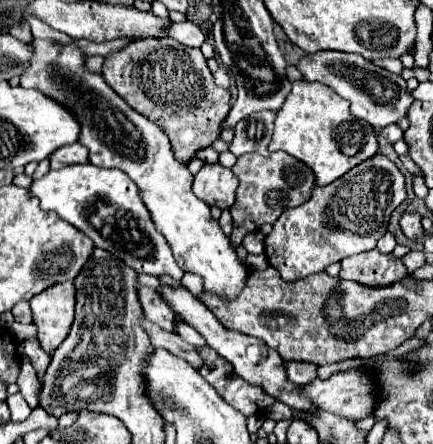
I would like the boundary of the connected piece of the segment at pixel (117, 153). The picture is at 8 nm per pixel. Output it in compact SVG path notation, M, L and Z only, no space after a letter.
M33 37L29 45L33 47L33 57L29 59L29 67L21 73L21 85L45 93L75 115L81 127L77 141L89 149L91 165L121 169L131 177L139 187L139 197L149 209L155 229L167 239L183 271L201 275L205 289L223 299L239 295L247 279L247 267L239 263L235 249L227 245L227 235L211 217L211 209L191 191L193 175L187 165L173 157L167 135L115 95L101 73L89 71L85 67L85 53L75 43L59 45L49 39Z

